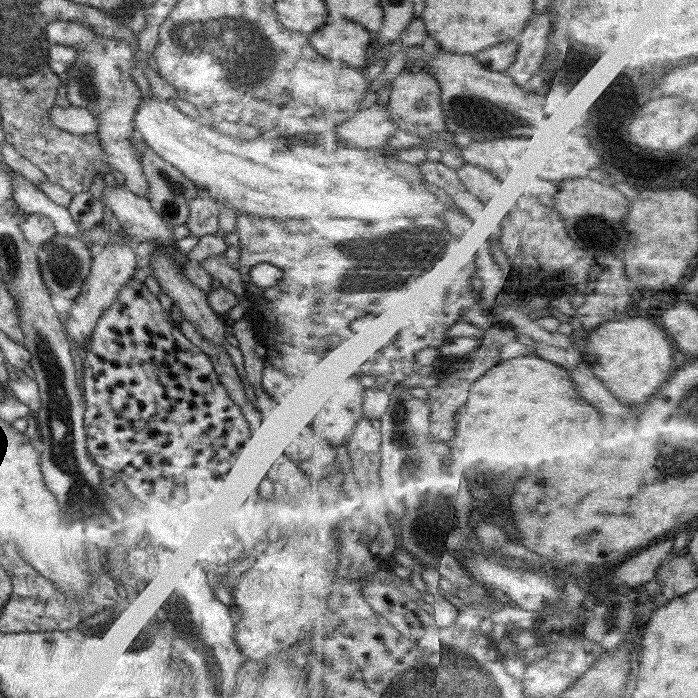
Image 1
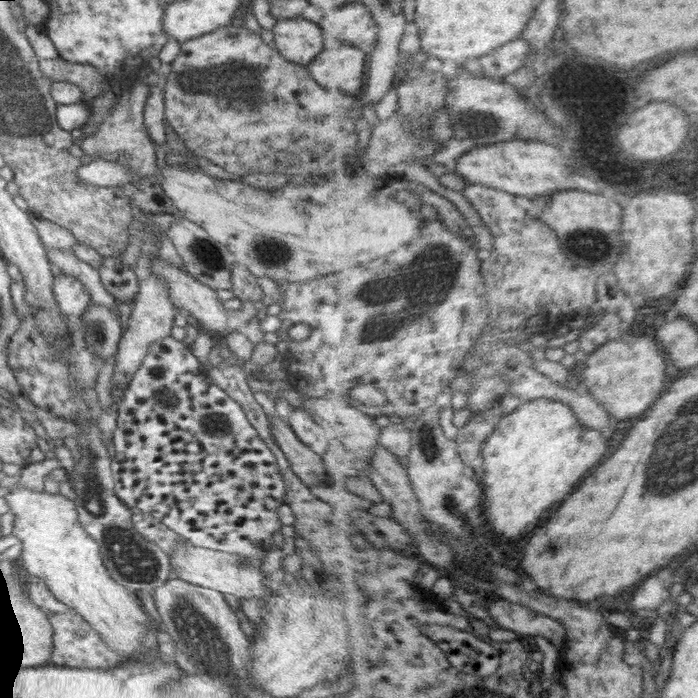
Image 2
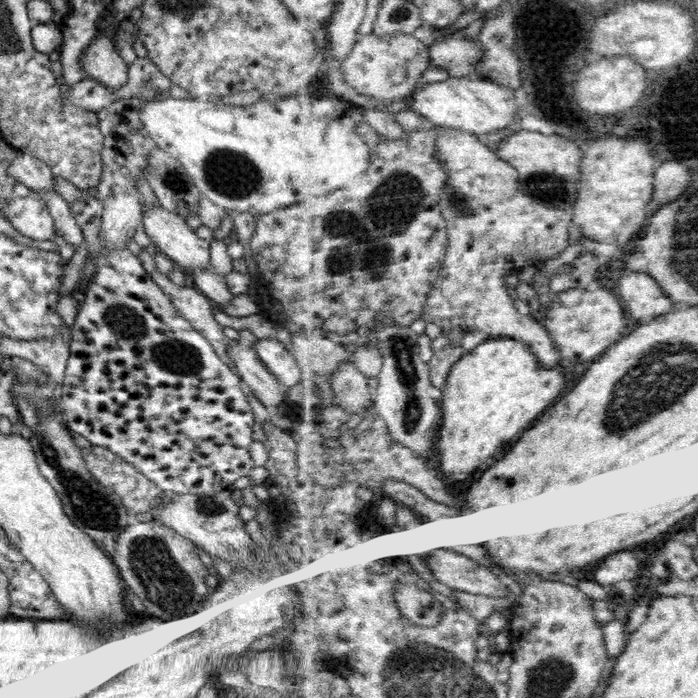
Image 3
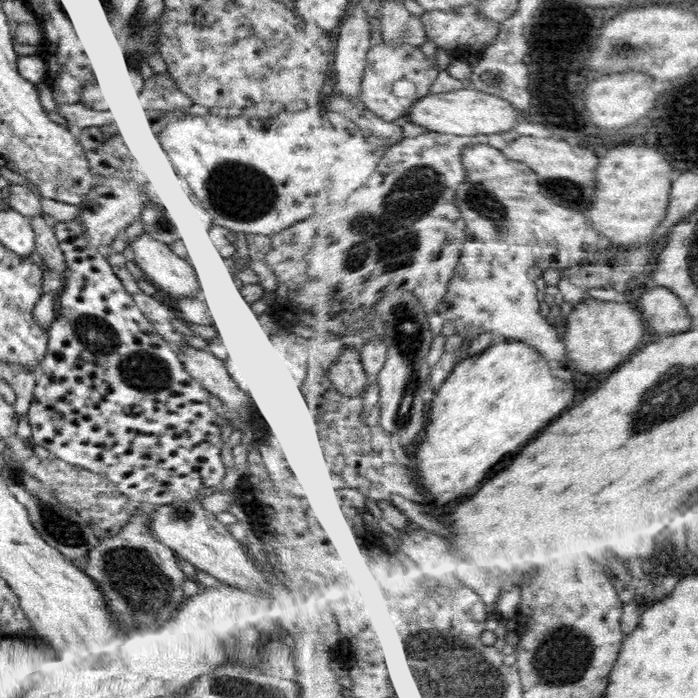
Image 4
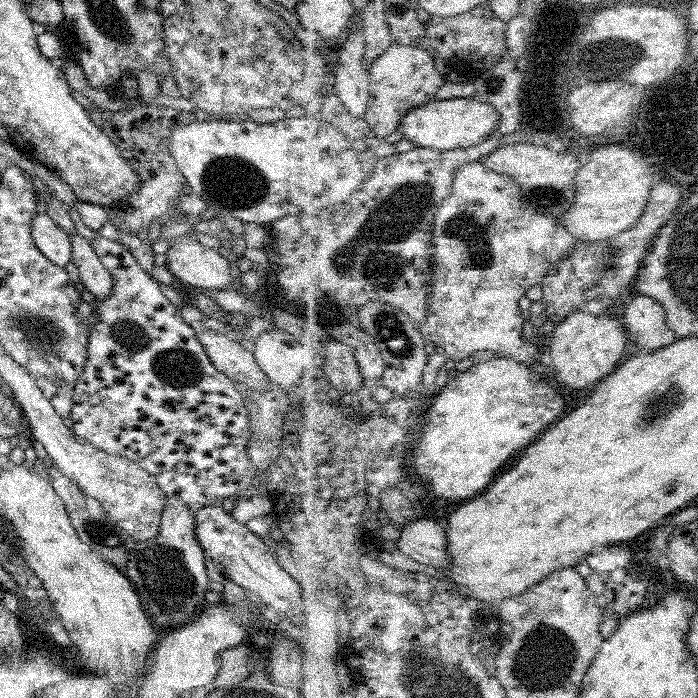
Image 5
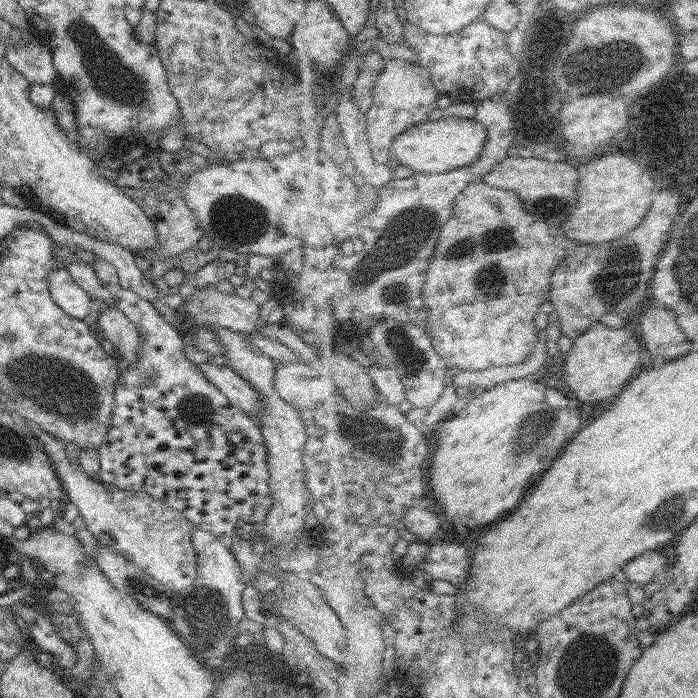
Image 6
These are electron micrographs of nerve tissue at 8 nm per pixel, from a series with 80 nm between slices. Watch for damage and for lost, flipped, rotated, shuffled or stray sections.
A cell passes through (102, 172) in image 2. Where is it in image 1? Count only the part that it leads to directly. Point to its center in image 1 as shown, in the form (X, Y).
(77, 121)

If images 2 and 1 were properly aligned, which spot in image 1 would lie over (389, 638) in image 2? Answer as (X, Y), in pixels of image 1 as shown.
(348, 606)

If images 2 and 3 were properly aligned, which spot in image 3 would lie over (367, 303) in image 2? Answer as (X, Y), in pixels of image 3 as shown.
(332, 234)

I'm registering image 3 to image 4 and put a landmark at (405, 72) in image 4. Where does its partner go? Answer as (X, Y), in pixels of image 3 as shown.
(400, 56)

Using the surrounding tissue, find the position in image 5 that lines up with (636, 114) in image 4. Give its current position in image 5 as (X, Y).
(621, 116)

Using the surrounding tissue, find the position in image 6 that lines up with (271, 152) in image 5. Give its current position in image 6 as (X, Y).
(274, 187)

